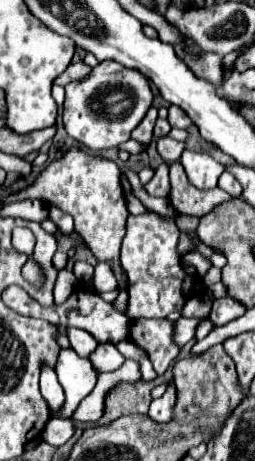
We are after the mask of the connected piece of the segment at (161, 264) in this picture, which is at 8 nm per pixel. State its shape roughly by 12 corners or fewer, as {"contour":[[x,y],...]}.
{"contour":[[175,217],[127,219],[129,319],[167,317],[193,293]]}

